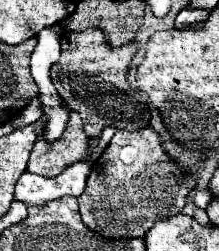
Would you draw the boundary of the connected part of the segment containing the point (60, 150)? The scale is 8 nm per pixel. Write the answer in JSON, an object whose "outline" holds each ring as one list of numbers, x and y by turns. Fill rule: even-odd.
{"outline":[[70,111,70,121,62,139,58,139,56,143,46,143,40,137,36,141,28,161,28,171,42,177,56,177,68,165,82,161,88,147,90,143,88,135,84,133,82,119,76,111]]}

